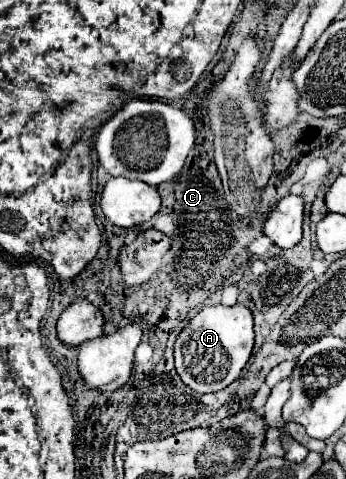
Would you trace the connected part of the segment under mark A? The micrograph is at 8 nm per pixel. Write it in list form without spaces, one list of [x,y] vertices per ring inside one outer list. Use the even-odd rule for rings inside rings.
[[[237,303],[233,307],[203,307],[179,333],[175,341],[175,369],[181,381],[199,393],[229,387],[243,371],[253,349],[253,315]]]

